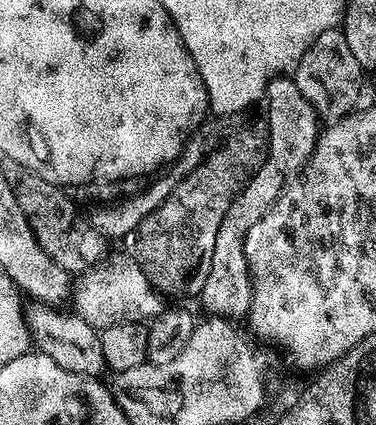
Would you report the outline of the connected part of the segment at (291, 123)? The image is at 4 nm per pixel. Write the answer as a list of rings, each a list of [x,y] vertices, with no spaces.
[[[277,77],[268,82],[268,88],[263,93],[268,99],[268,156],[264,164],[253,173],[244,184],[244,188],[236,194],[230,209],[226,209],[226,217],[222,217],[222,225],[218,225],[218,233],[214,237],[214,249],[208,257],[206,270],[203,272],[204,284],[200,287],[200,303],[207,314],[212,317],[233,317],[241,314],[242,307],[236,304],[236,279],[232,271],[243,272],[244,238],[269,207],[278,201],[280,192],[284,189],[286,176],[289,174],[288,162],[292,159],[292,151],[300,146],[311,144],[318,134],[318,116],[314,108],[298,93],[295,78]]]

